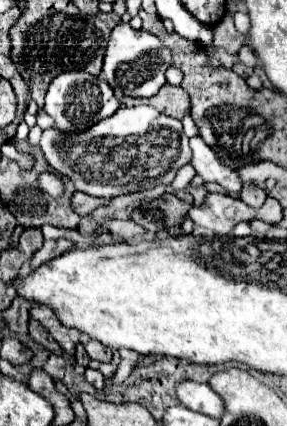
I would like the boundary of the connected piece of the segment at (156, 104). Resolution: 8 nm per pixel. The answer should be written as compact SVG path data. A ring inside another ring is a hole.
M164 85L162 91L150 99L124 99L126 105L152 105L154 109L158 109L160 113L166 113L168 117L176 117L182 119L188 111L190 111L190 97L186 95L186 91L182 87L174 87L174 85Z

